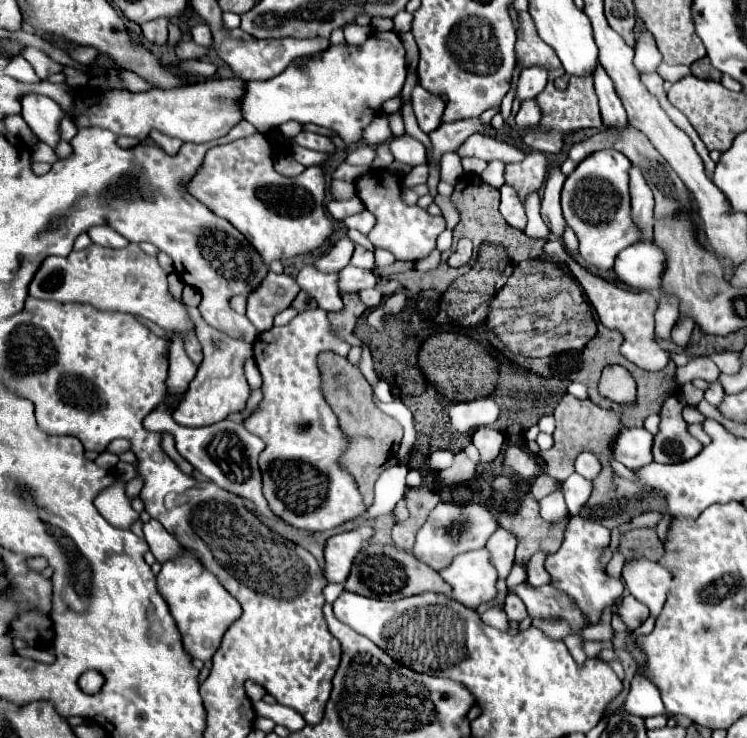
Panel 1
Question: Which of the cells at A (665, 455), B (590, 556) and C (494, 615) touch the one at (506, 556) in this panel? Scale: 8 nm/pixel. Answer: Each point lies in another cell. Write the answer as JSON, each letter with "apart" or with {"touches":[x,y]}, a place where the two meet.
{"A":"apart","B":"apart","C":"apart"}

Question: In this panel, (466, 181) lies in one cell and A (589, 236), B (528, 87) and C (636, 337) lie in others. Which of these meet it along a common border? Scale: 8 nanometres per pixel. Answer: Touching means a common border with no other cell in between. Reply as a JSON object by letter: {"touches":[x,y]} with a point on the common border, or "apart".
{"A":"apart","B":"apart","C":{"touches":[544,248]}}

